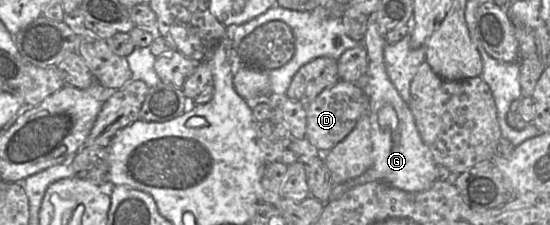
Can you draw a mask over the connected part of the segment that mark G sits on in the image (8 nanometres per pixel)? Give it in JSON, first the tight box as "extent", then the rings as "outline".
{"extent":[347,16,452,192],"outline":[[[369,16],[364,38],[368,79],[363,90],[369,97],[368,114],[371,125],[373,161],[365,175],[347,184],[352,188],[368,182],[380,181],[406,192],[425,191],[439,178],[452,179],[452,176],[442,175],[441,167],[436,164],[429,148],[419,135],[409,104],[400,97],[391,83],[384,63],[385,46],[385,35],[381,33],[379,25]]]}

